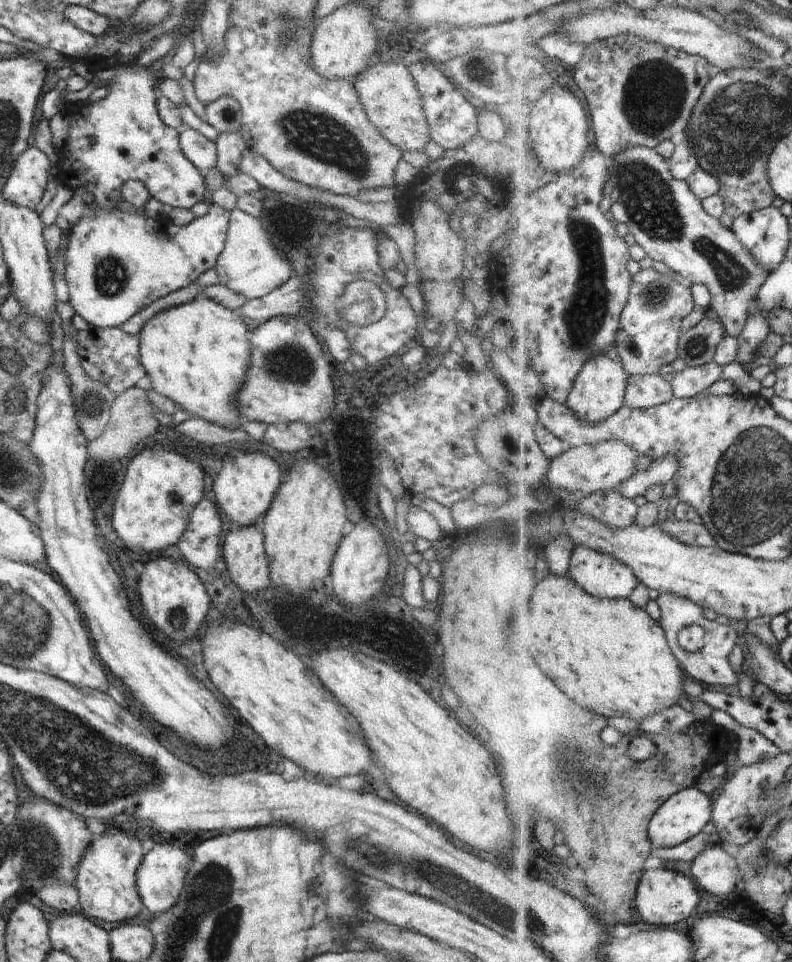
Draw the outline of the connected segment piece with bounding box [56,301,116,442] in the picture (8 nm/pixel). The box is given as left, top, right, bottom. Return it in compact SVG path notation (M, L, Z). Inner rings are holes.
M69 301L56 303L56 310L62 319L62 330L64 330L63 338L63 354L65 360L63 362L64 370L70 378L70 390L72 390L72 398L74 398L74 410L76 412L76 422L80 426L85 438L89 441L96 440L106 428L110 418L111 404L116 398L116 394L111 390L108 390L104 384L100 382L94 382L84 369L80 366L78 360L78 354L76 354L76 348L78 348L78 330L72 325L72 317L75 314L75 310Z

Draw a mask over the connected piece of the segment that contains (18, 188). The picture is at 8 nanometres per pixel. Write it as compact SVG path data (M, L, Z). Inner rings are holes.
M28 147L16 160L1 197L14 206L35 210L42 200L50 174L55 171L48 156L36 147Z

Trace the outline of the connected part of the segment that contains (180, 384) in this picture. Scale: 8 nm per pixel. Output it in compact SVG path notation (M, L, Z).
M196 297L186 304L174 306L154 314L137 334L140 364L150 377L152 388L175 402L176 408L186 410L190 416L202 418L210 424L224 426L226 430L238 428L246 418L240 414L234 394L246 382L246 370L250 368L250 331L242 318L233 310L226 308L210 298Z

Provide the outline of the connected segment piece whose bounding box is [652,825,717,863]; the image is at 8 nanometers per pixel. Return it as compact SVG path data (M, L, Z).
M713 826L705 829L702 834L698 834L696 838L688 840L684 844L677 847L658 848L655 847L653 856L660 858L664 863L666 862L692 862L712 844L717 842L717 835L713 831Z

